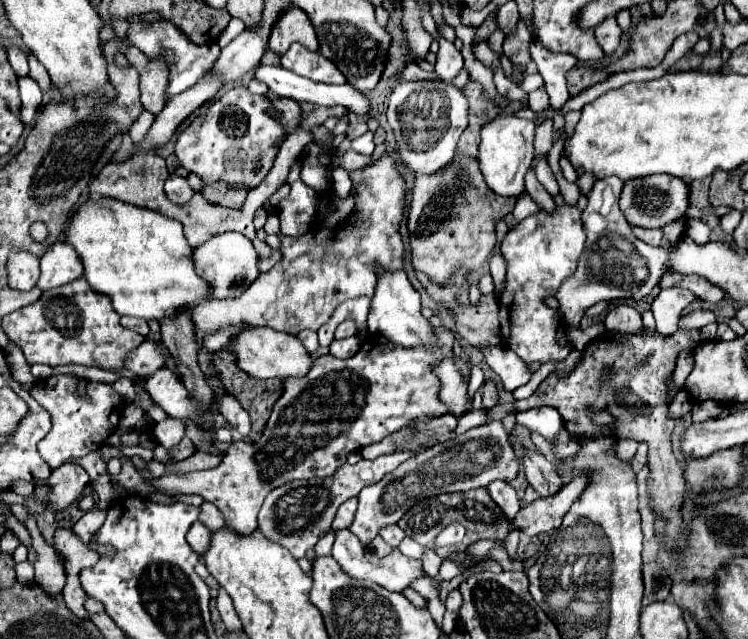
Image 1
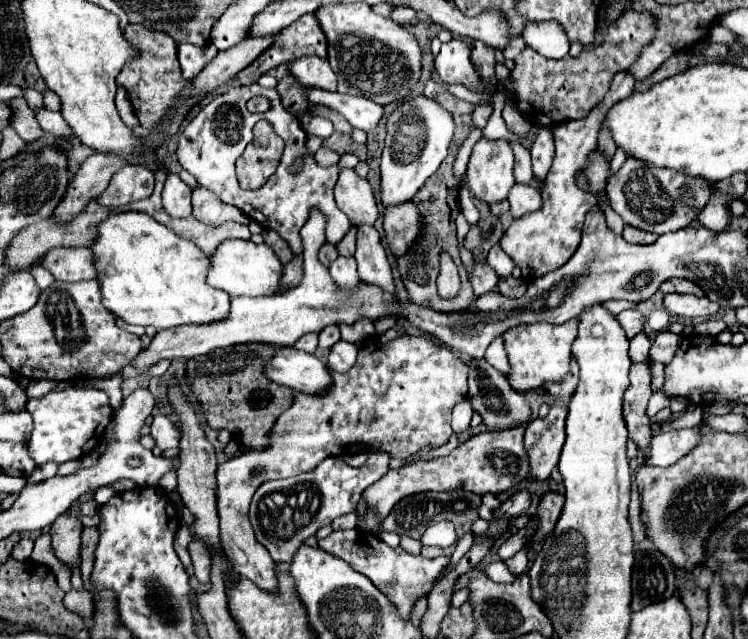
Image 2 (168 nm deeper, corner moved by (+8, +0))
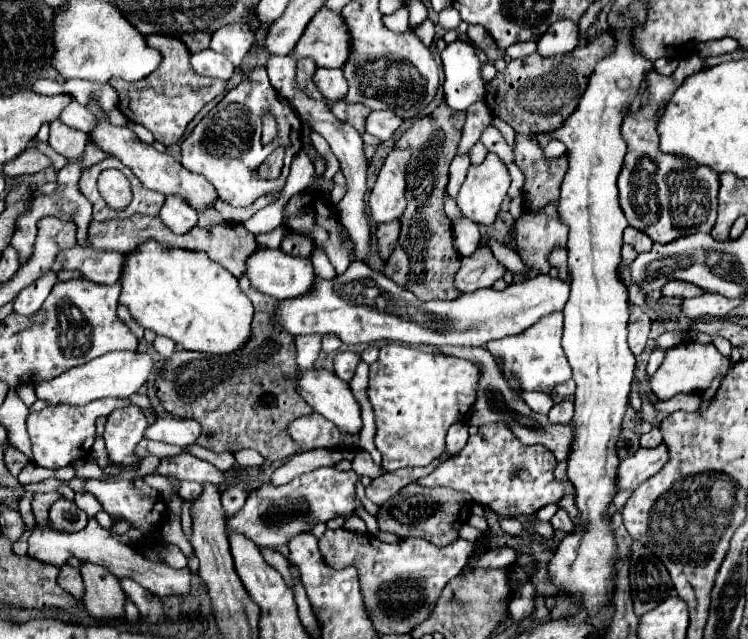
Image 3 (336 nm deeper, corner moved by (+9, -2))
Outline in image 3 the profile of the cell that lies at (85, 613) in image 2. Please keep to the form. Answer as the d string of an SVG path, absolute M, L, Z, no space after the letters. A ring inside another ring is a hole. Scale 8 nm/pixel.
M68 564L60 566L60 574L58 574L58 584L68 590L72 596L82 598L84 596L84 584L82 584L82 576L78 568L72 568Z

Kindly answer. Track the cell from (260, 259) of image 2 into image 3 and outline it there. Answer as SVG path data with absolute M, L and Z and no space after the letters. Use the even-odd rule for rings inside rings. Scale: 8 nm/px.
M256 250L250 258L248 258L248 268L246 268L246 276L250 278L252 286L264 294L270 294L278 300L288 300L288 298L296 298L302 294L308 294L312 290L312 284L316 280L314 268L312 268L312 260L310 258L300 258L300 256L290 256L284 254L282 250Z

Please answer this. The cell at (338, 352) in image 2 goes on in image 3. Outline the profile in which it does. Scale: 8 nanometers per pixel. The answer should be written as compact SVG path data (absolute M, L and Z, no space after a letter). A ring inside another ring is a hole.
M340 352L334 360L334 368L336 368L336 376L342 378L344 382L350 382L354 372L356 372L356 366L360 362L360 356L354 354L354 352Z

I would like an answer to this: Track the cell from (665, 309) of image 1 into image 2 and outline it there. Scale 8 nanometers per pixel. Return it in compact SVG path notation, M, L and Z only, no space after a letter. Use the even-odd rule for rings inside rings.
M667 294L663 298L663 308L669 314L677 314L685 318L707 318L719 310L719 306L709 298L705 296L697 298L691 294Z

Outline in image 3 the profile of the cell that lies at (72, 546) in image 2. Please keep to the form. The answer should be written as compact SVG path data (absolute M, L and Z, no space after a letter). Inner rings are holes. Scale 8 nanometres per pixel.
M58 498L50 508L50 522L54 524L56 530L78 532L86 526L88 516L74 502L70 502L66 498Z

